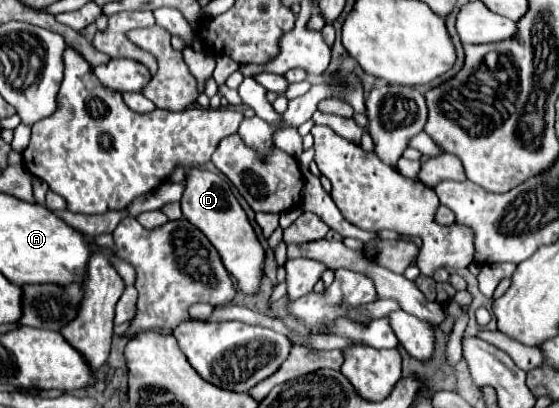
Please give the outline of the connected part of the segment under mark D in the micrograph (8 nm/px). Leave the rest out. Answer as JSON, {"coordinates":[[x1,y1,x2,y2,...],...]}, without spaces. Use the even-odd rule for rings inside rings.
{"coordinates":[[191,169,185,193,181,197,181,209,183,217,187,217,197,229,205,233,205,237,213,243,213,247,219,251,221,261,227,269,227,273,237,281,237,287,245,295,257,295,259,285,265,277,265,249,261,241,257,239,247,213,235,199,231,185,225,177,205,171,205,169]]}

